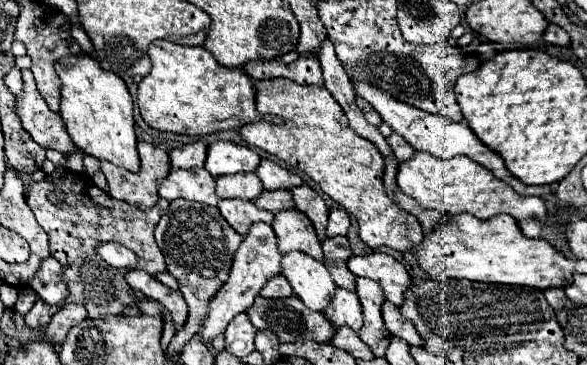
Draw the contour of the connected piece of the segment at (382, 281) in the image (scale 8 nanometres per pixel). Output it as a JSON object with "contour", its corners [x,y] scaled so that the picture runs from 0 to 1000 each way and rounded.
{"contour":[[[635,690],[625,701],[598,701],[591,729],[605,756],[639,767],[652,789],[663,827],[670,827],[673,838],[687,833],[687,800],[697,789],[700,767],[690,729],[670,701],[649,690]]]}

